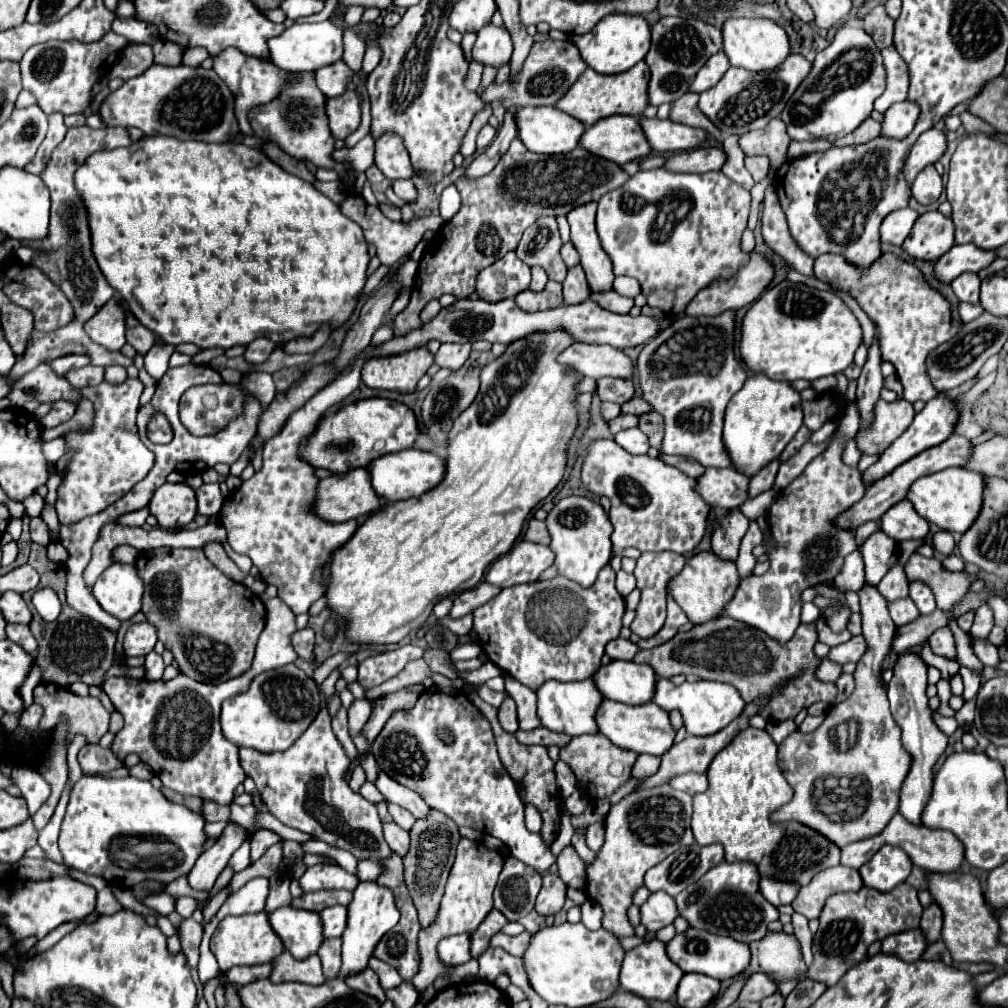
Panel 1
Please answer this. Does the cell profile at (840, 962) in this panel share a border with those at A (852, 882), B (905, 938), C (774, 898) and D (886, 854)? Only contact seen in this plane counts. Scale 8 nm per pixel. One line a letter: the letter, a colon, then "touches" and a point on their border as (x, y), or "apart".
A: touches (836, 893)
B: touches (899, 932)
C: apart
D: touches (884, 891)

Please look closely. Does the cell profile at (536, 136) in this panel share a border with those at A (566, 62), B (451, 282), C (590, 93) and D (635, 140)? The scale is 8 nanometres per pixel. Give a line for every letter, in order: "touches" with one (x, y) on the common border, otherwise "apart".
A: touches (536, 105)
B: touches (544, 153)
C: touches (570, 115)
D: touches (581, 136)

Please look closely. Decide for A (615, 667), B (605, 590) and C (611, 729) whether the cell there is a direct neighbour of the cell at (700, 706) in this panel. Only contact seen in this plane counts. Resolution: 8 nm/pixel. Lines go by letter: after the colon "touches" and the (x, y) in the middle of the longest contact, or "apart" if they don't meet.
A: touches (654, 689)
B: apart
C: touches (661, 707)

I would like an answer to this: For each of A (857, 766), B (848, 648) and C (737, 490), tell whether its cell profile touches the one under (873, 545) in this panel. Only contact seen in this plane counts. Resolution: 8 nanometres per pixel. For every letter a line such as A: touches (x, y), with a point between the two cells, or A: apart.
A: touches (869, 584)
B: apart
C: apart

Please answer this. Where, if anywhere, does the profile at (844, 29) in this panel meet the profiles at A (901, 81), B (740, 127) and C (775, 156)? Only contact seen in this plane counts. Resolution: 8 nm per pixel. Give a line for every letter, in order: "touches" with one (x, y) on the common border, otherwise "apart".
A: touches (885, 78)
B: touches (797, 88)
C: touches (786, 128)

